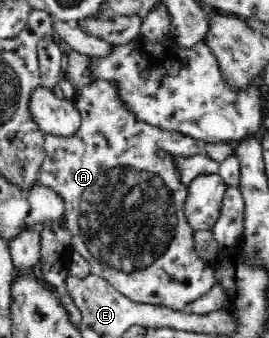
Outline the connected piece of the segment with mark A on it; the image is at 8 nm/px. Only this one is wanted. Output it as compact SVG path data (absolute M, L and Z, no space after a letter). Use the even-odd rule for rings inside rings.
M99 79L85 84L82 88L80 92L74 94L74 98L72 99L80 115L79 127L75 130L75 133L66 136L53 134L51 132L43 133L44 156L36 177L43 185L49 186L59 192L61 198L65 200L65 219L67 220L67 230L72 235L73 249L79 252L89 262L91 273L105 278L111 285L115 286L120 293L123 293L125 297L128 297L128 299L132 301L137 301L138 303L153 303L154 305L169 307L175 311L181 311L191 303L191 301L200 299L203 295L209 293L217 283L217 279L215 279L215 267L209 263L209 261L203 259L202 256L198 254L198 251L195 250L194 231L193 228L191 228L191 224L187 222L184 210L188 196L188 185L184 184L182 179L179 178L181 174L179 174L179 168L177 166L179 158L190 158L195 157L195 155L205 154L206 143L176 131L167 131L160 127L147 125L135 119L135 116L129 113L128 109L123 107L123 104L119 98L117 98L117 90L115 90L111 82ZM159 148L166 151L166 155L163 158L156 154L156 149Z

